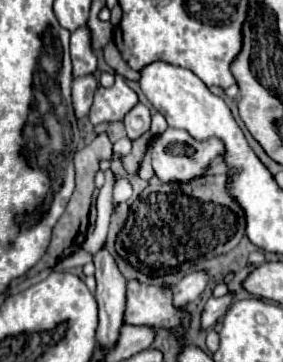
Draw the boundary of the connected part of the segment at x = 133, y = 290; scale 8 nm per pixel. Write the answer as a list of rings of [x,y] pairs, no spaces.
[[[137,281],[127,283],[127,311],[125,323],[129,325],[153,325],[153,327],[177,327],[183,331],[189,315],[183,309],[173,307],[171,287],[137,285]]]

